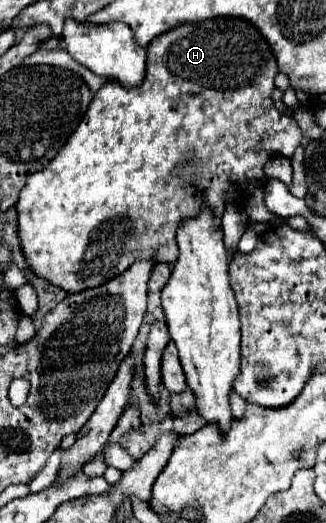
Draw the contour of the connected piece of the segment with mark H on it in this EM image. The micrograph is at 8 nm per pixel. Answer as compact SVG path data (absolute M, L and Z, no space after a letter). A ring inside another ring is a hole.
M212 18L208 22L200 22L192 26L176 26L176 30L168 30L168 34L160 34L156 42L150 42L146 52L148 52L148 62L146 62L144 82L136 88L126 88L118 80L106 82L94 94L92 106L88 106L88 114L84 114L72 138L68 138L64 148L60 148L60 154L44 170L32 174L32 178L28 178L24 190L20 192L20 200L16 208L18 208L18 230L20 230L20 242L22 242L24 256L30 268L38 276L48 278L52 284L64 288L66 292L82 292L82 290L106 284L112 278L120 276L124 270L128 270L138 260L154 260L156 264L168 262L170 268L174 270L176 260L178 260L176 232L178 232L178 226L182 226L182 220L198 216L200 210L208 206L214 218L220 222L228 204L242 206L250 200L250 196L256 190L264 188L264 184L268 182L268 176L264 174L264 164L276 156L292 158L294 150L300 146L300 140L304 136L294 118L286 118L274 108L274 100L272 100L272 92L276 90L274 78L280 70L260 30L252 26L250 22L246 22L244 18L240 20L238 18L216 18L216 20ZM180 168L188 170L188 176L190 176L188 182L170 184L168 176L174 176L176 172L180 172Z

